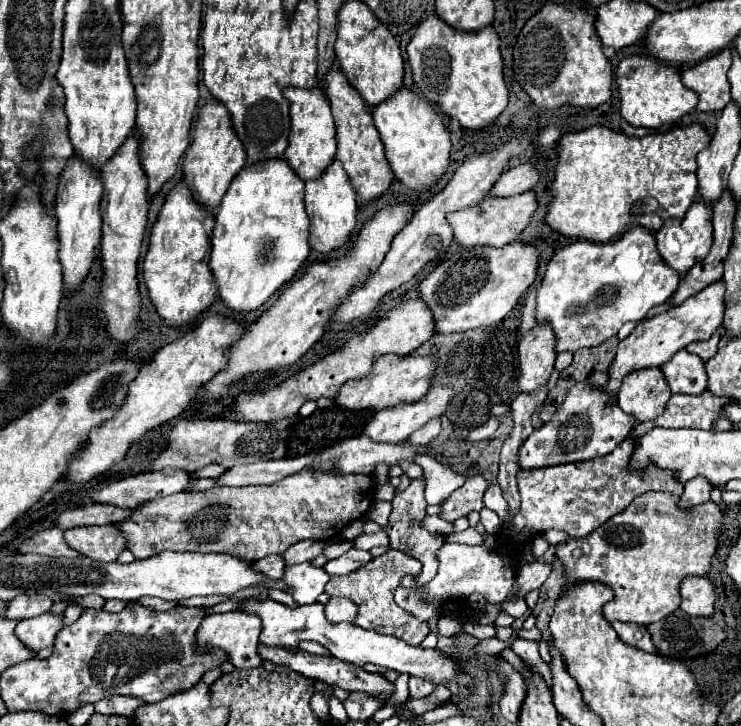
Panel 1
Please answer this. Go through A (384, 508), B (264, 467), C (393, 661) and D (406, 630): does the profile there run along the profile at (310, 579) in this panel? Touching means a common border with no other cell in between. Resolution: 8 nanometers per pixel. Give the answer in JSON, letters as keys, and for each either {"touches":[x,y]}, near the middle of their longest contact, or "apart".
{"A":"apart","B":"apart","C":{"touches":[307,603]},"D":{"touches":[326,582]}}

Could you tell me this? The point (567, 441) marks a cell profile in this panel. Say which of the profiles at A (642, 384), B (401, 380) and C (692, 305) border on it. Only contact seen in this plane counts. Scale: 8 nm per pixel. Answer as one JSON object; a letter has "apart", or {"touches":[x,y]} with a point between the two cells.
{"A":{"touches":[625,412]},"B":"apart","C":{"touches":[608,396]}}

